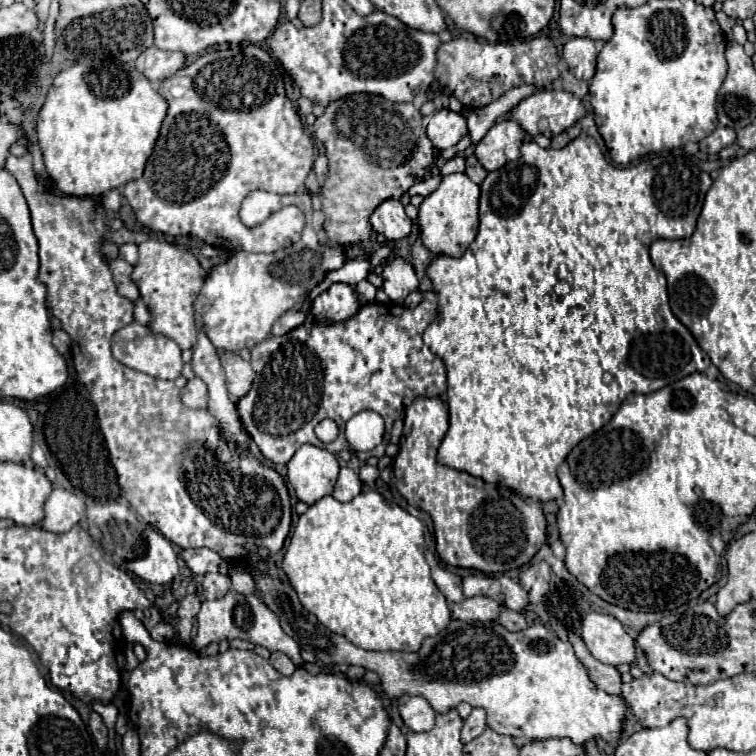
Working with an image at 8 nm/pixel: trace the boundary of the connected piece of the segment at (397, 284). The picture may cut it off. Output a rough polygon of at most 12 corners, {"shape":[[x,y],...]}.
{"shape":[[392,259],[382,273],[384,291],[394,303],[418,289],[414,267]]}

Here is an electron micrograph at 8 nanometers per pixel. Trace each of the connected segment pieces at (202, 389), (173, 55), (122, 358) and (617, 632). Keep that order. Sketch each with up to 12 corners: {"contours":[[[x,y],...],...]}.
{"contours":[[[198,377],[182,389],[182,403],[190,409],[208,407],[208,387]],[[148,47],[136,69],[150,81],[164,81],[180,71],[186,55]],[[140,323],[114,333],[112,353],[156,379],[182,375],[180,347]],[[590,611],[582,639],[606,665],[634,661],[634,639],[610,615]]]}

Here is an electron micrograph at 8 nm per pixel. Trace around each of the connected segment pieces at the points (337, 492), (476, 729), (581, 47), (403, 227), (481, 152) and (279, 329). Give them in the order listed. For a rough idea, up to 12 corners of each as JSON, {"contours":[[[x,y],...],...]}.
{"contours":[[[342,467],[332,497],[346,503],[362,491],[358,473]],[[472,709],[464,721],[462,743],[470,743],[486,729],[484,709]],[[574,37],[564,45],[564,61],[576,79],[596,73],[596,43]],[[388,199],[370,217],[388,241],[410,235],[412,221],[398,199]],[[500,119],[476,145],[486,171],[520,157],[524,129]],[[288,311],[274,323],[272,335],[300,327],[302,311]]]}

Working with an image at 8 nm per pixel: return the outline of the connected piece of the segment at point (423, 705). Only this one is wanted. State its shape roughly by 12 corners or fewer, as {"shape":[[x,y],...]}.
{"shape":[[402,695],[398,709],[412,731],[428,731],[436,711],[422,695]]}

